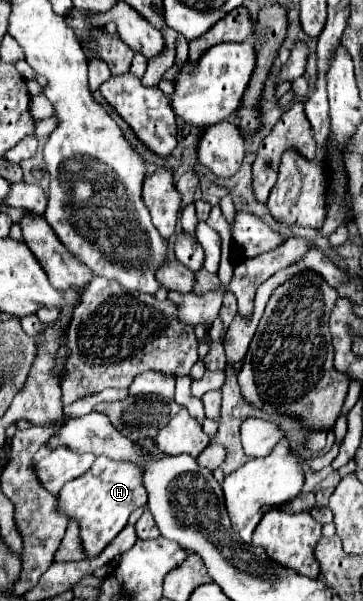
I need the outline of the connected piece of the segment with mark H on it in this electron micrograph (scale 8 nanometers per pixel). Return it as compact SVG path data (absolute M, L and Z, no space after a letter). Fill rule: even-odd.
M98 456L94 466L74 482L68 482L60 490L60 508L66 516L72 516L80 522L80 538L84 542L88 558L98 556L106 544L126 526L128 516L148 502L148 492L142 484L144 470L126 460L110 460L108 456Z

